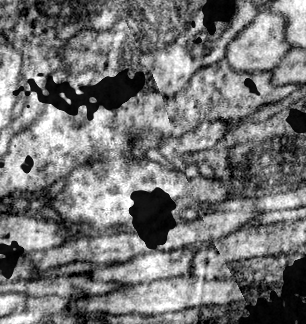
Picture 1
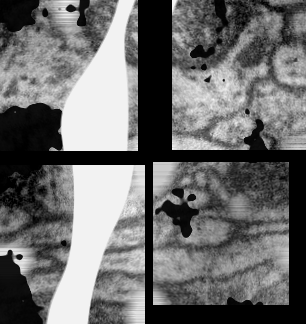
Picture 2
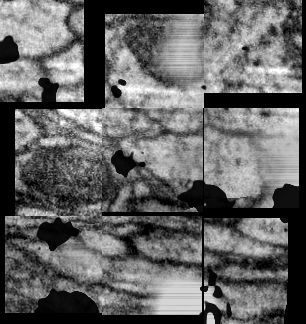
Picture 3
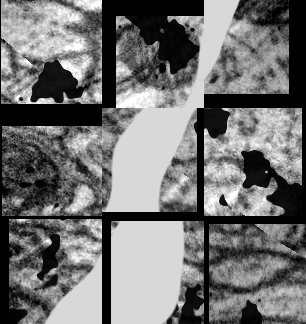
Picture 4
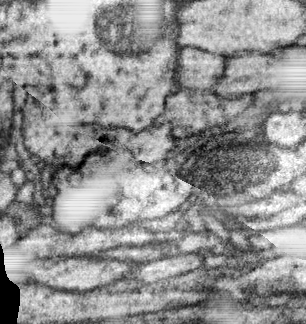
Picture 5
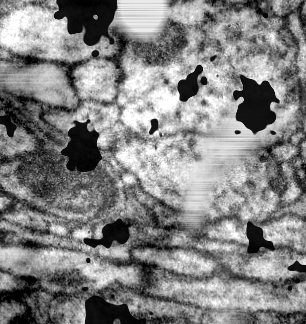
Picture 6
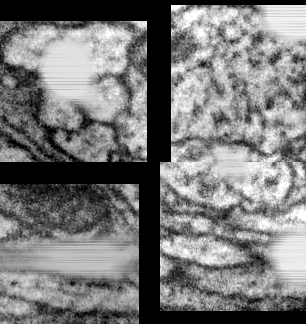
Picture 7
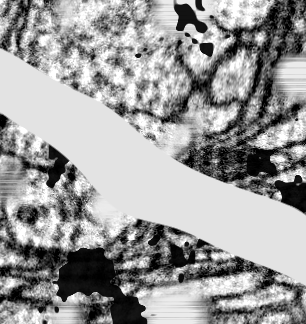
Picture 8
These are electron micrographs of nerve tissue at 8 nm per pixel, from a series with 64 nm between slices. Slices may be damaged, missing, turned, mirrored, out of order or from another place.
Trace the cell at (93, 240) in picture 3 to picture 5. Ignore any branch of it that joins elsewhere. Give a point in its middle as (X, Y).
(163, 269)

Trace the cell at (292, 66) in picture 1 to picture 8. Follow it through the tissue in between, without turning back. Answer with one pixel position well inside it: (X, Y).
(239, 73)

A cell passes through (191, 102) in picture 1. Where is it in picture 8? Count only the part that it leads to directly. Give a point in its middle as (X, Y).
(205, 121)

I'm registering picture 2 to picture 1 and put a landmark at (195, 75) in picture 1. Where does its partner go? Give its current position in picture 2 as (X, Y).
(248, 89)

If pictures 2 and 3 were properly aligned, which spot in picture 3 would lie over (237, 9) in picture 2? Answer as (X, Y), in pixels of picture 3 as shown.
(131, 26)

